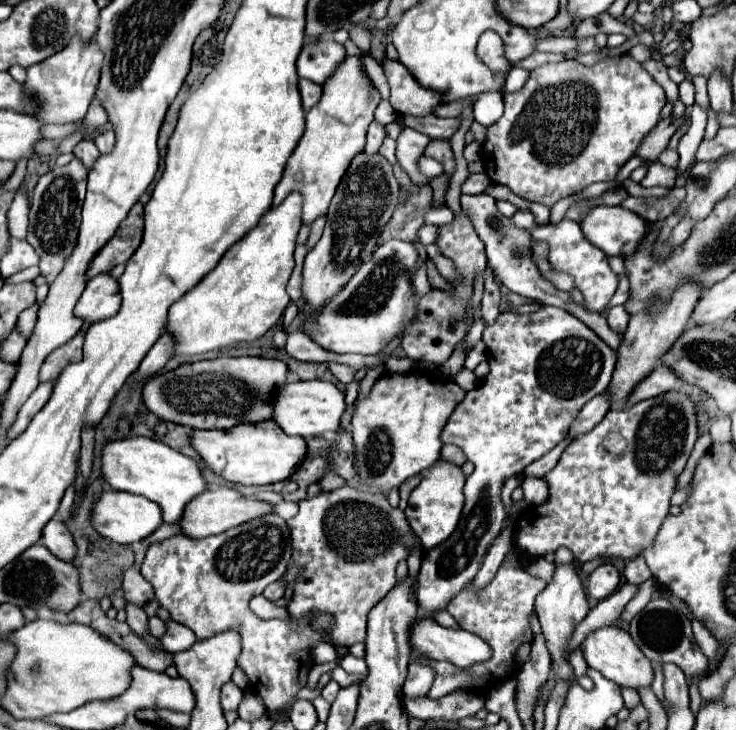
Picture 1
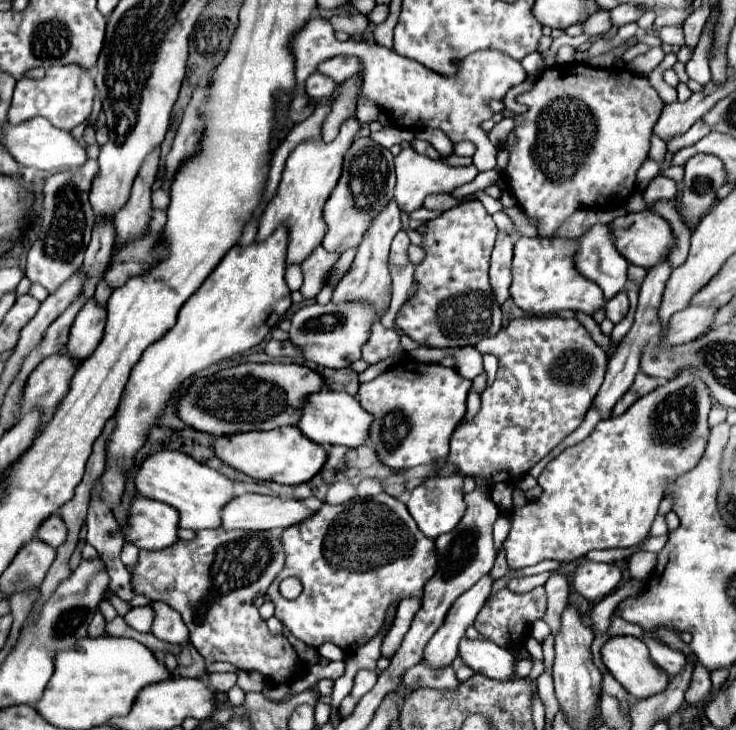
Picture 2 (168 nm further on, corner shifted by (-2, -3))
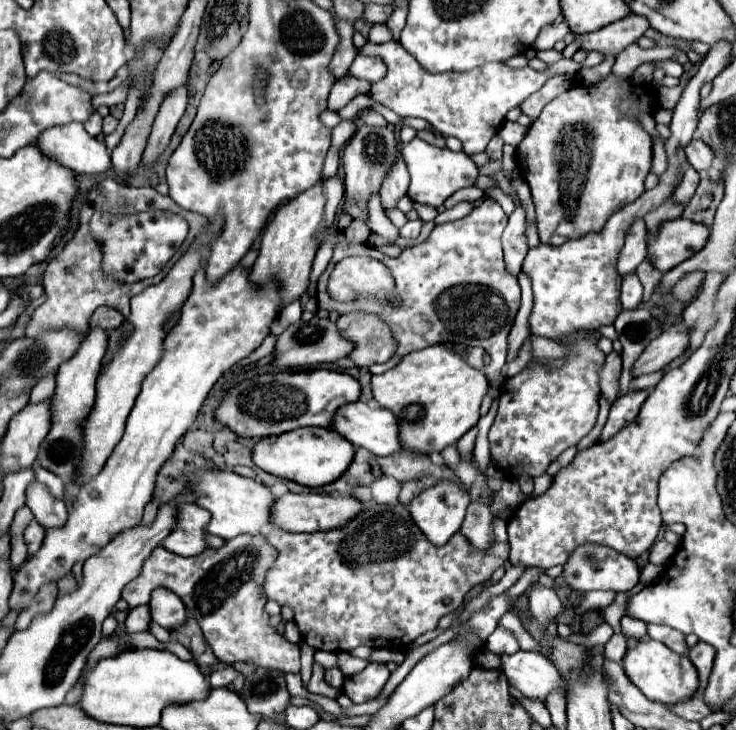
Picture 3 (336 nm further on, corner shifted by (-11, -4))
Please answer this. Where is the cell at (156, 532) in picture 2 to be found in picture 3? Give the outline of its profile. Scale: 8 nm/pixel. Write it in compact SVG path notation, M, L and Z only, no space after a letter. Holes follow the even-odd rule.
M193 504L183 508L183 524L179 524L179 532L171 532L163 546L169 552L179 556L199 556L207 550L207 524L211 520L211 512Z

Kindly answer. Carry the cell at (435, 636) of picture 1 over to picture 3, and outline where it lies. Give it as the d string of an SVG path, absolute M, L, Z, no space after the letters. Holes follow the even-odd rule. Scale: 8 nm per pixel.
M519 650L515 654L501 656L503 672L525 698L545 702L553 690L565 690L559 670L541 652Z

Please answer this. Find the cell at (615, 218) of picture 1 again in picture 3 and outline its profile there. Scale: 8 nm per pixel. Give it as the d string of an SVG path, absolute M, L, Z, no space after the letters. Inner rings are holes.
M685 218L671 220L661 224L655 238L649 238L649 260L657 270L667 272L703 250L707 240L709 228L705 224L697 224Z

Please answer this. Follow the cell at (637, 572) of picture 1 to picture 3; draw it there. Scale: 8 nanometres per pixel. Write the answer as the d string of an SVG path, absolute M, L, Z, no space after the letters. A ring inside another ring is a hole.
M659 540L659 542L655 542L653 544L653 548L651 548L651 552L649 552L649 562L653 562L653 564L663 564L663 560L667 560L667 558L671 558L673 554L675 554L675 546L673 544L669 544L669 542L665 542L665 540Z

